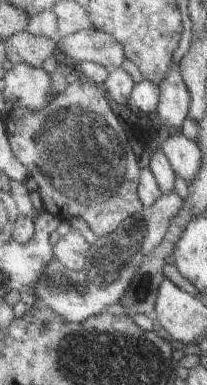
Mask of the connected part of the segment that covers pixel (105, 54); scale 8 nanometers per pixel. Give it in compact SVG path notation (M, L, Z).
M96 28L78 30L58 38L57 43L62 57L72 65L86 61L113 69L120 68L126 58L121 43L110 34Z

